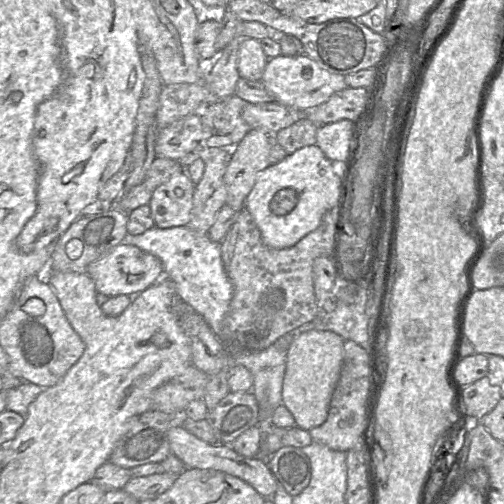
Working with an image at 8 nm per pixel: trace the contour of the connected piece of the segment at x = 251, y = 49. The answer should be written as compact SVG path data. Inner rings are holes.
M245 38L238 52L240 77L251 81L261 81L268 60L258 40Z

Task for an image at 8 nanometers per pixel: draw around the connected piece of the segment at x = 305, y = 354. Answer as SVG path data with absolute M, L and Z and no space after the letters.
M312 329L301 333L291 343L287 352L281 402L292 414L297 427L309 431L325 422L343 366L344 341L333 331Z

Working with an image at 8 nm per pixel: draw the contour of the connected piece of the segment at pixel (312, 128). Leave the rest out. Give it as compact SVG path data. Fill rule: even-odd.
M307 118L300 119L291 126L278 131L274 135L274 143L281 145L287 155L310 145L316 145L319 125Z

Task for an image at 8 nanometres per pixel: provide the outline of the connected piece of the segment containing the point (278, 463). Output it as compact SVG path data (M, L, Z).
M283 446L265 460L277 481L292 497L300 494L309 484L311 464L302 449Z

